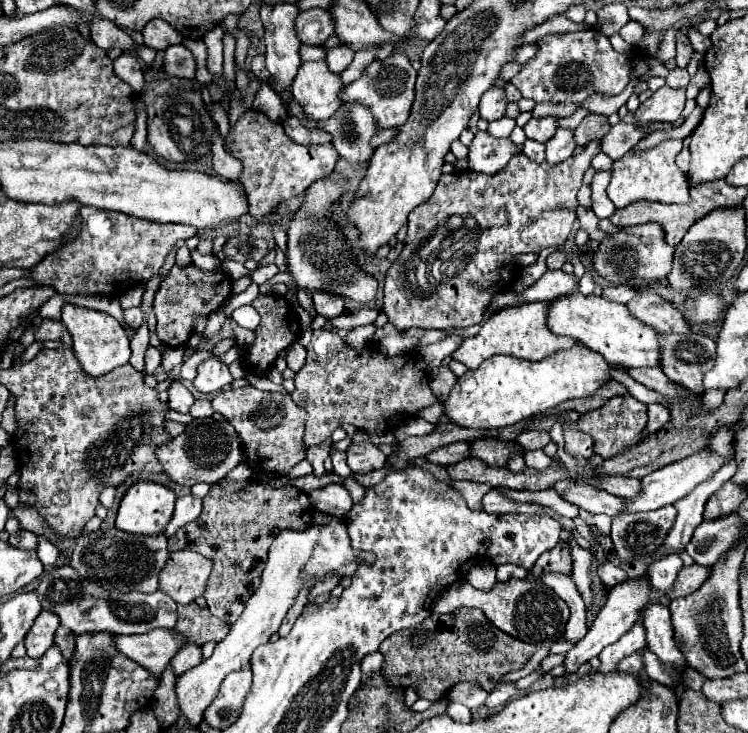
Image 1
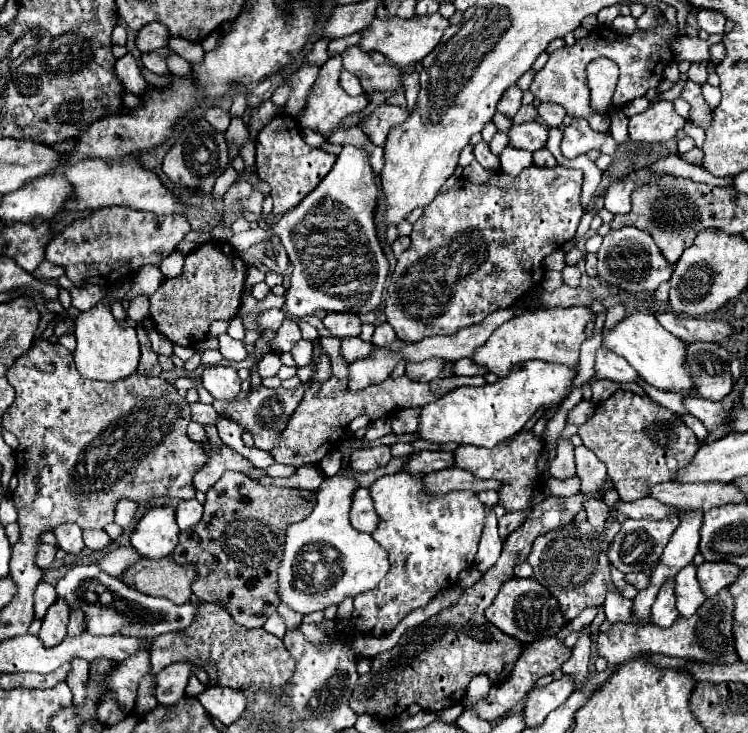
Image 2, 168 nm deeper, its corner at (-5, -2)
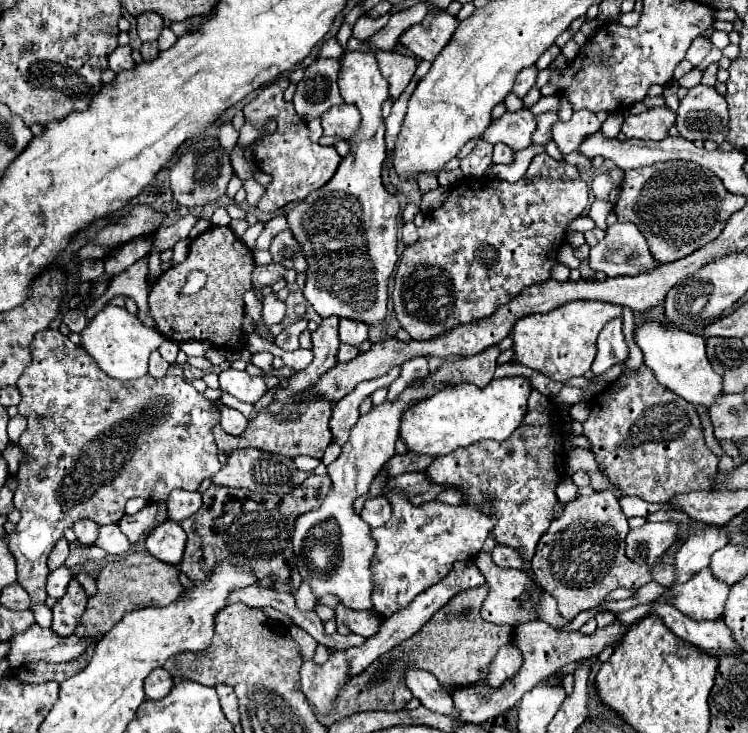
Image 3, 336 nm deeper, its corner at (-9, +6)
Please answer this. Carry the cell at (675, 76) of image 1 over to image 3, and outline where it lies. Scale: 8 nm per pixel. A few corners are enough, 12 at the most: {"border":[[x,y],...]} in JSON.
{"border":[[695,85],[675,123],[687,141],[723,143],[727,101]]}

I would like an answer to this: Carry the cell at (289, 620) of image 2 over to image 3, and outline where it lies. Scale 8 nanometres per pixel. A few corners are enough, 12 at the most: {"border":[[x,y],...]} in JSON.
{"border":[[301,583],[295,601],[303,611],[313,609],[315,595],[309,583]]}

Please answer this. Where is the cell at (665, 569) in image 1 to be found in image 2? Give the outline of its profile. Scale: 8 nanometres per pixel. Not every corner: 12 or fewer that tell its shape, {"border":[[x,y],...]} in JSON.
{"border":[[695,565],[675,576],[676,607],[691,617],[707,599]]}

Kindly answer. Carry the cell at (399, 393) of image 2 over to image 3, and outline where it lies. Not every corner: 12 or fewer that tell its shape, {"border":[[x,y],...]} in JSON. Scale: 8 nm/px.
{"border":[[305,399],[283,419],[259,413],[239,437],[213,431],[229,455],[253,447],[321,459],[333,403]]}

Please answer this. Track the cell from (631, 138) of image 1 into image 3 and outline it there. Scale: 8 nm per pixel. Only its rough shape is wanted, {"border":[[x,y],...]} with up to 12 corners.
{"border":[[577,109],[553,125],[553,141],[567,155],[601,129],[593,111]]}

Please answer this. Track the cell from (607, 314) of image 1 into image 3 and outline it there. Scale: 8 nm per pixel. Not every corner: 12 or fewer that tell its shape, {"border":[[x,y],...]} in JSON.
{"border":[[641,323],[635,343],[663,387],[709,409],[723,395],[703,337]]}

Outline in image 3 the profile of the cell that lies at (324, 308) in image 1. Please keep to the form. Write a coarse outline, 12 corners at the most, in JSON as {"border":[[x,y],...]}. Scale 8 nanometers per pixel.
{"border":[[343,319],[341,343],[361,347],[367,341],[365,323]]}

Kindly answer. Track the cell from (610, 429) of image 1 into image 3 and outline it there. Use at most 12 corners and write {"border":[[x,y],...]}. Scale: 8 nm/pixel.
{"border":[[647,365],[591,399],[583,435],[623,497],[711,491],[699,413]]}

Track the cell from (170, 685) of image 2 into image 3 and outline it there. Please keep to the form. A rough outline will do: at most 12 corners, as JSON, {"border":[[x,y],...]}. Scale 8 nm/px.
{"border":[[155,669],[145,683],[147,701],[159,701],[171,691],[173,677]]}

